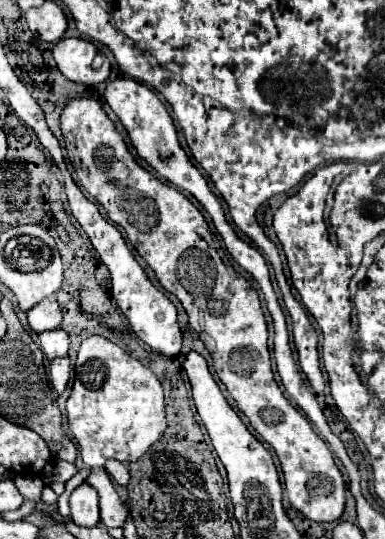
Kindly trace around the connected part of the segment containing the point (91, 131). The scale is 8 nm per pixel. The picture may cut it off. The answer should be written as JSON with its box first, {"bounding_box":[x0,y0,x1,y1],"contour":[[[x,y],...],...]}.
{"bounding_box":[61,98,345,522],"contour":[[[73,98],[67,102],[61,114],[61,130],[66,143],[67,157],[77,172],[81,186],[103,206],[107,218],[121,226],[127,232],[129,242],[137,248],[139,256],[149,264],[155,272],[161,286],[175,294],[177,300],[183,304],[189,326],[199,334],[201,342],[213,356],[213,368],[219,380],[225,384],[227,392],[235,398],[241,412],[249,418],[255,432],[269,442],[281,462],[287,496],[293,508],[297,508],[303,516],[315,522],[335,522],[341,518],[345,510],[345,482],[343,476],[333,460],[329,446],[313,432],[309,420],[283,396],[279,390],[273,372],[271,372],[271,358],[268,349],[268,326],[261,310],[259,296],[251,284],[235,282],[229,274],[227,266],[223,264],[217,248],[219,240],[209,230],[203,214],[189,202],[179,190],[163,184],[153,174],[143,170],[135,158],[129,154],[123,136],[115,130],[115,124],[109,120],[101,104],[93,98]]]}

